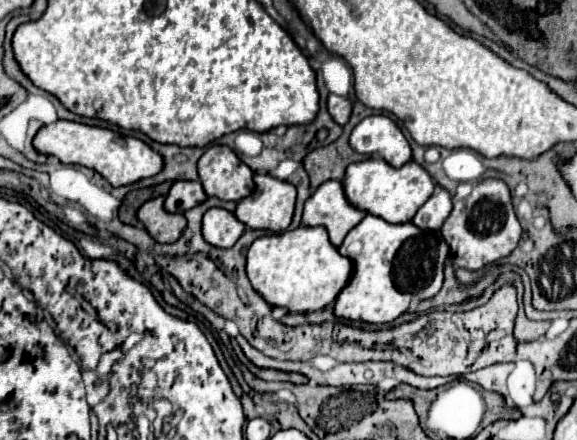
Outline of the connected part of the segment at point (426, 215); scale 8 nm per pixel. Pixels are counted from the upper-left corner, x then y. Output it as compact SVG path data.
M436 188L428 202L416 212L412 222L416 222L416 226L420 226L422 230L440 230L450 212L452 212L450 194L444 188Z

